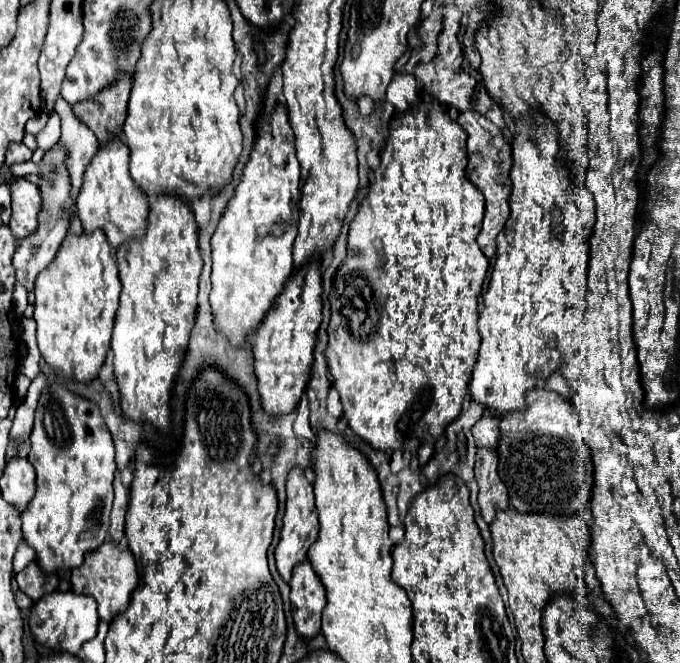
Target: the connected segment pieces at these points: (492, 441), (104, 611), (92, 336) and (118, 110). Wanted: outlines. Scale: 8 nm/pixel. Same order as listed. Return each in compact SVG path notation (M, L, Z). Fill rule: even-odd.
M484 415L472 429L474 439L482 447L496 447L498 437L500 437L500 419L496 415Z
M104 543L100 549L84 555L84 563L80 567L72 569L70 583L72 583L74 593L88 593L90 597L94 597L98 603L100 621L110 623L130 603L130 593L134 591L138 583L136 561L126 547L116 545L116 543Z
M94 231L92 235L82 233L80 237L76 235L66 237L54 261L38 275L34 293L36 293L34 321L38 325L36 341L44 361L54 369L54 373L62 377L70 377L78 383L94 381L110 349L110 335L112 335L114 315L118 309L118 295L120 295L120 279L114 263L114 251L108 245L104 233Z
M128 77L120 79L114 87L100 91L92 101L76 103L72 107L76 117L98 137L100 145L108 145L112 139L122 135L130 87L132 81L128 81Z

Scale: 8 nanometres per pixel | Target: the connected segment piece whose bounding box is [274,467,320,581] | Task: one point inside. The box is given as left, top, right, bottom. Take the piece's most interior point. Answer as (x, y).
(301, 526)

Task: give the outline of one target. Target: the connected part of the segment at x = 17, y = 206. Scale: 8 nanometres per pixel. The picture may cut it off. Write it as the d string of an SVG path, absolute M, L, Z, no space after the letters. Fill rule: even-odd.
M14 179L10 185L12 191L12 219L10 229L16 241L26 239L36 231L38 213L40 213L40 189L28 179Z

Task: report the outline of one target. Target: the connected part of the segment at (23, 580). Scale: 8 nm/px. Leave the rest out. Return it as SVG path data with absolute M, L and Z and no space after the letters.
M32 561L24 571L16 573L16 583L22 593L26 593L34 603L40 601L44 595L56 591L58 575L46 575L40 571L36 561Z

